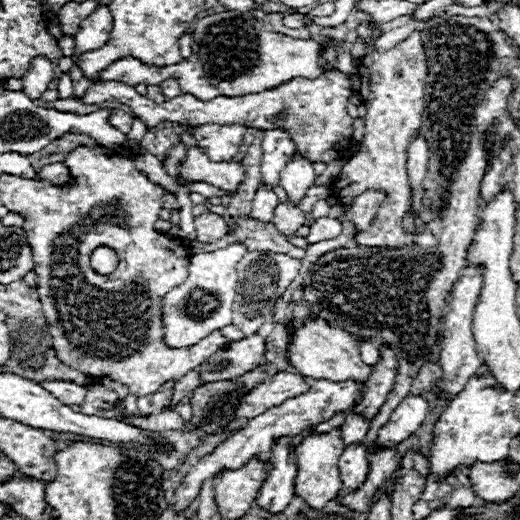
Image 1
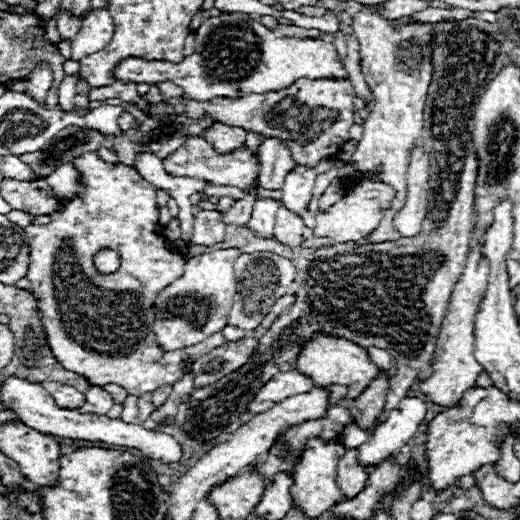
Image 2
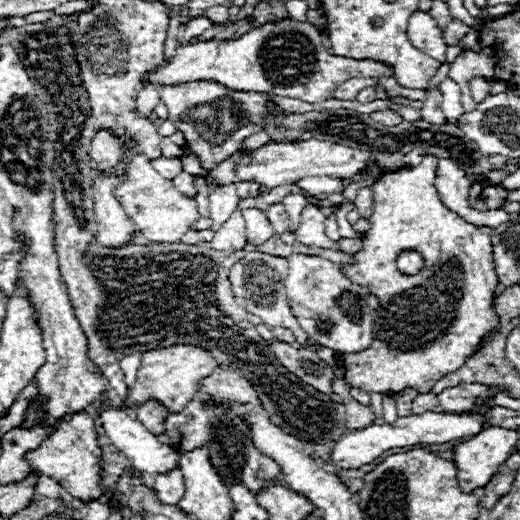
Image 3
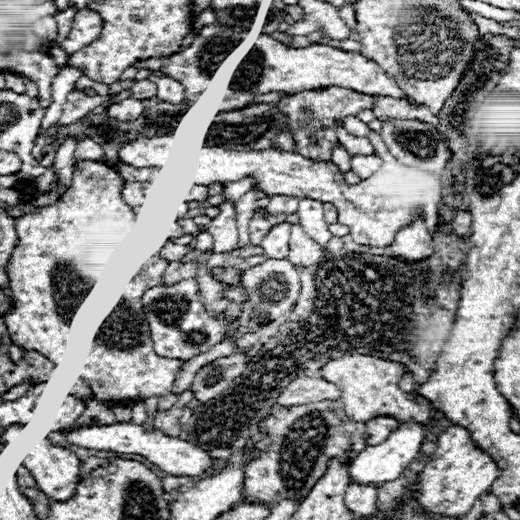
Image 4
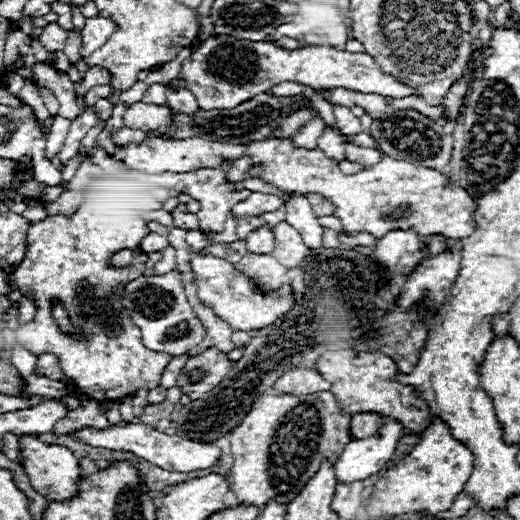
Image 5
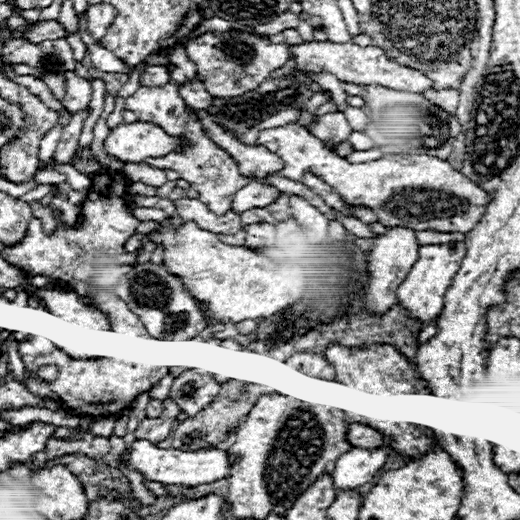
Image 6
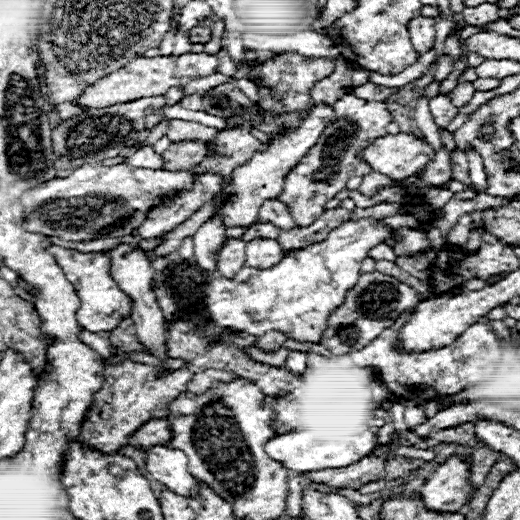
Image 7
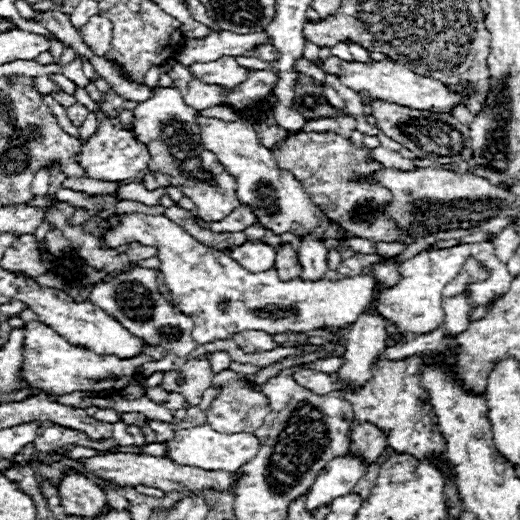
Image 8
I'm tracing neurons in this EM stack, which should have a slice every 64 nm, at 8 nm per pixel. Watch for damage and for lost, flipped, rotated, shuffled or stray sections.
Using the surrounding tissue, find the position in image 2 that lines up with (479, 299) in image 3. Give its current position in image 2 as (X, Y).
(40, 299)

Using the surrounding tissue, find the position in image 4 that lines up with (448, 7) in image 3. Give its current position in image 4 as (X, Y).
(59, 0)

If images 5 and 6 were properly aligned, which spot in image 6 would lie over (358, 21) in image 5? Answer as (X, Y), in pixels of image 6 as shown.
(360, 12)

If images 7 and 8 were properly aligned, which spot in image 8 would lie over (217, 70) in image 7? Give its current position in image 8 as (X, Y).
(302, 70)

